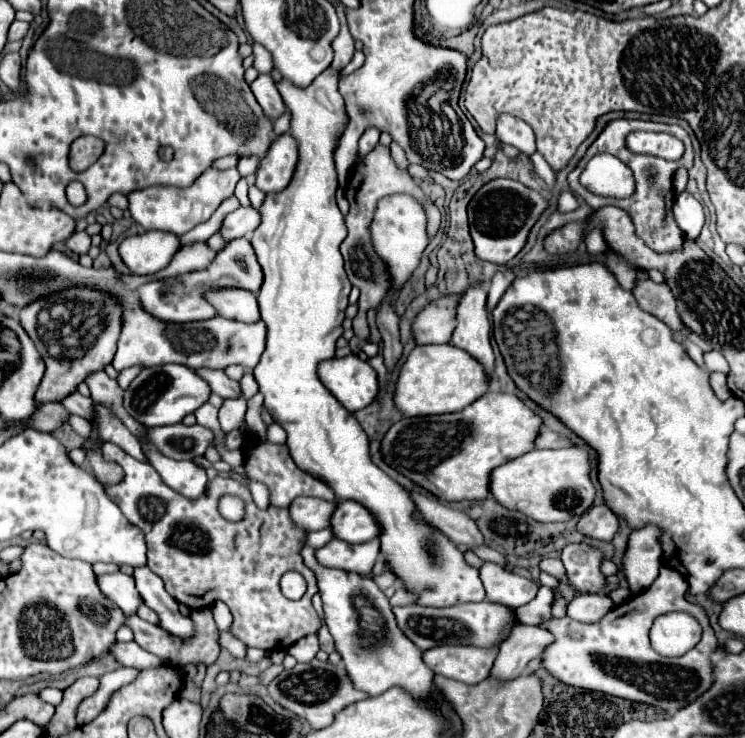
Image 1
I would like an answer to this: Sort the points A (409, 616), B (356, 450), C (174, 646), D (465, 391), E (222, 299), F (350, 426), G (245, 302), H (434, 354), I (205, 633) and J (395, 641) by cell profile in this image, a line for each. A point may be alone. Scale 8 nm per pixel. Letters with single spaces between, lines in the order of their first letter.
A
B F
C I
D H
E G
J

